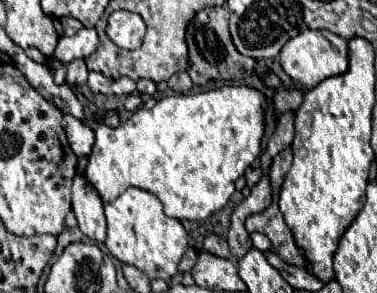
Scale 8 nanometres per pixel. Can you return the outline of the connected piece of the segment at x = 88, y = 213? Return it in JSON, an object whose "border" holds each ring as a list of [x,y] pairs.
{"border":[[[85,173],[75,175],[75,179],[73,179],[71,209],[75,211],[81,233],[97,243],[103,243],[105,227],[107,227],[105,215],[103,215],[103,203],[99,199],[99,195],[85,181]]]}

